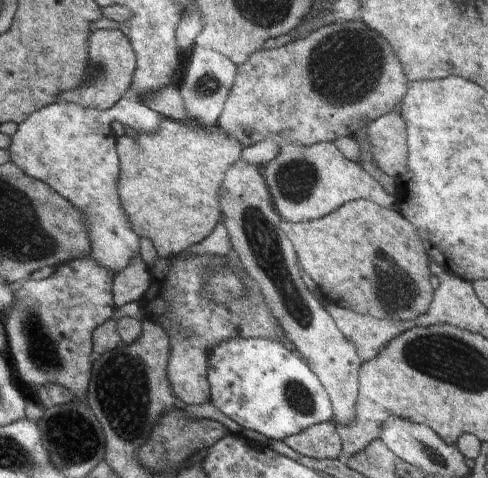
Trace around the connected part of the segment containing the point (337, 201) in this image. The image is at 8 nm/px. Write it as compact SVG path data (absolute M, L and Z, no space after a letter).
M334 143L309 147L285 144L274 160L261 166L261 172L279 215L288 222L301 223L328 216L342 205L364 199L398 212L398 200L358 163L352 162Z

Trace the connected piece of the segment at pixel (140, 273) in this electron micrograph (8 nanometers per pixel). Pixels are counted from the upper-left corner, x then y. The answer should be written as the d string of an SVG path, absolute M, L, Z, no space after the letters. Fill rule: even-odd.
M139 256L126 270L113 278L112 294L117 307L142 300L150 290L151 274Z

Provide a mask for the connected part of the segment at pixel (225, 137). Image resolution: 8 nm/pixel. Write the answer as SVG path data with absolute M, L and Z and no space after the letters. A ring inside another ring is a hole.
M166 118L153 133L124 128L125 135L116 139L121 159L116 188L123 214L139 238L150 240L160 257L170 259L217 232L219 192L227 168L241 157L240 142L218 126L207 129Z

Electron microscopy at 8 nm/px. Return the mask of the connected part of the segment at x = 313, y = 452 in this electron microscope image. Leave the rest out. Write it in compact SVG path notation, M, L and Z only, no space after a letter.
M332 421L310 425L283 441L298 454L311 459L338 459L342 456L341 438Z

